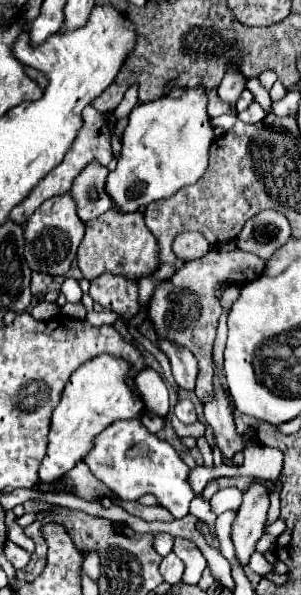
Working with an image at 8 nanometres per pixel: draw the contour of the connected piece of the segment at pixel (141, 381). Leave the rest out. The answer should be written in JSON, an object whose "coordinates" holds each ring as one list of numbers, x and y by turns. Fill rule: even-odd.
{"coordinates":[[143,368,137,376,135,376,135,386,139,390,139,394,143,394,145,406,158,416,164,417,170,411,169,390,163,382,163,378,159,376,157,370,153,368]]}

